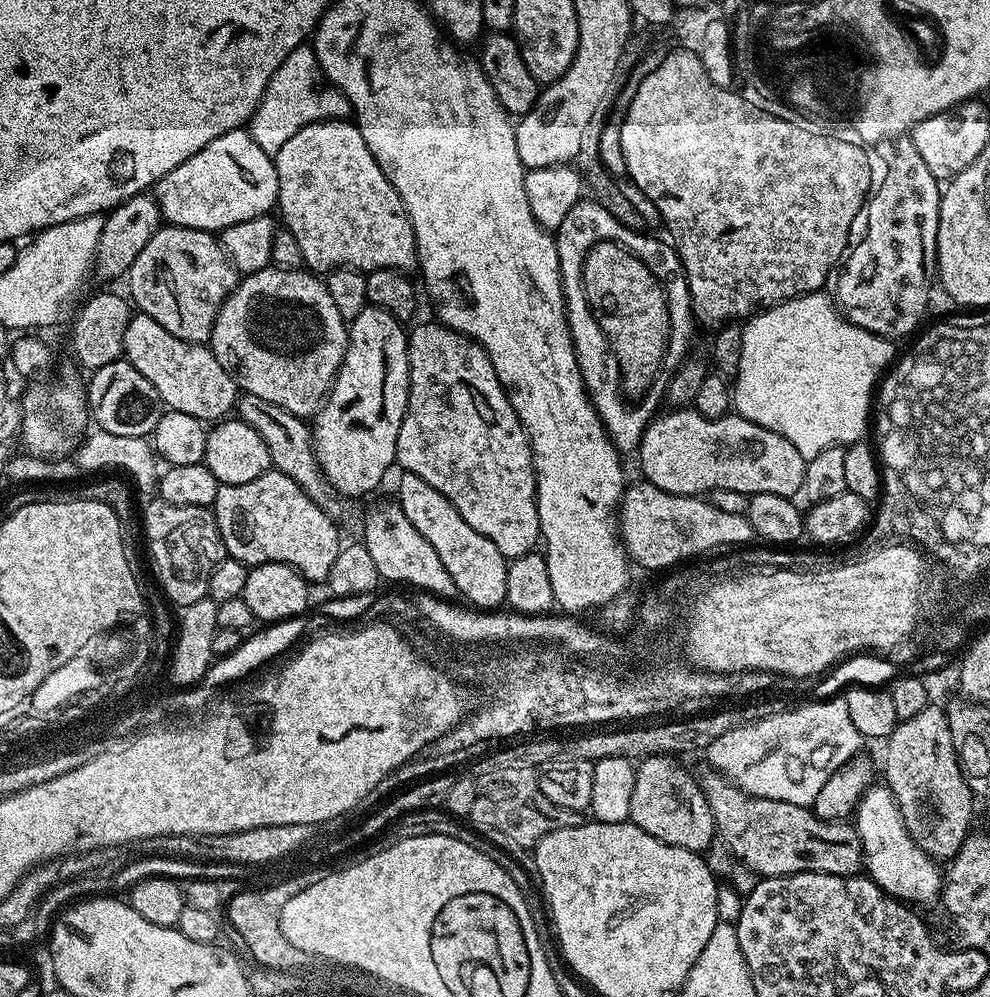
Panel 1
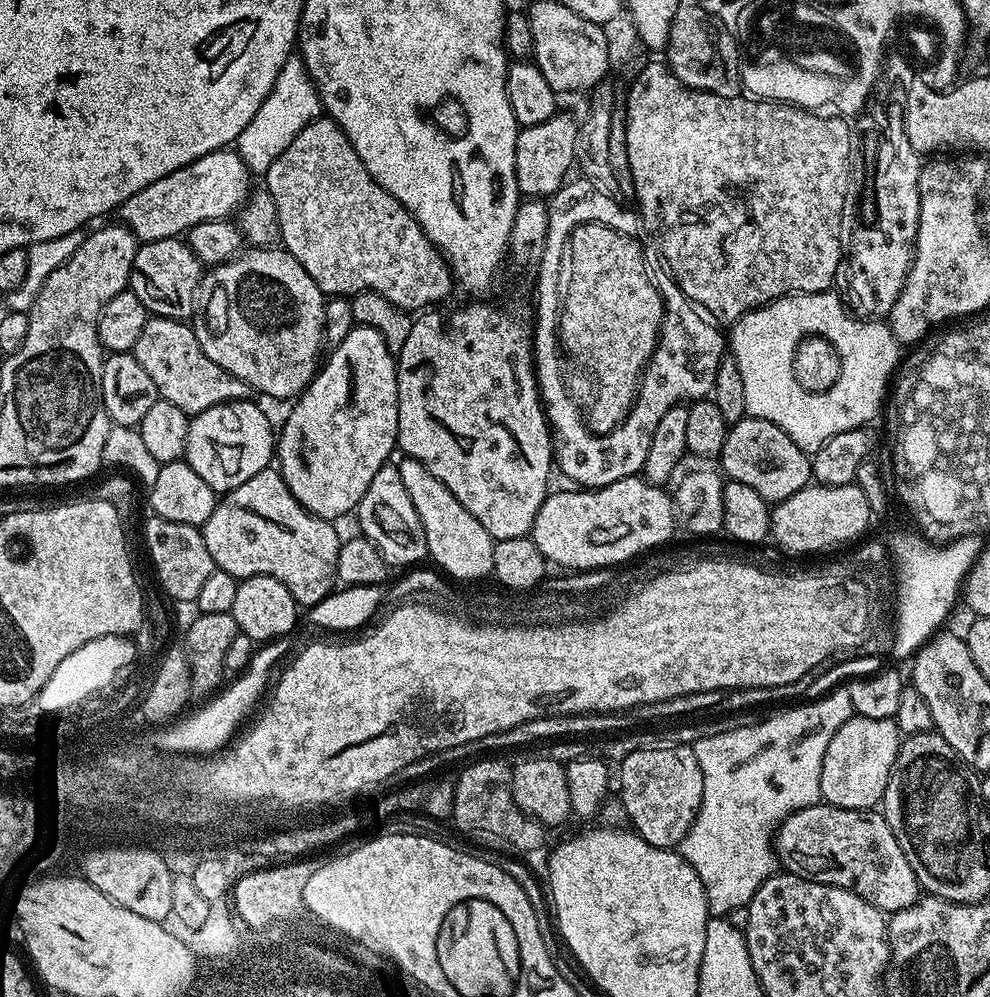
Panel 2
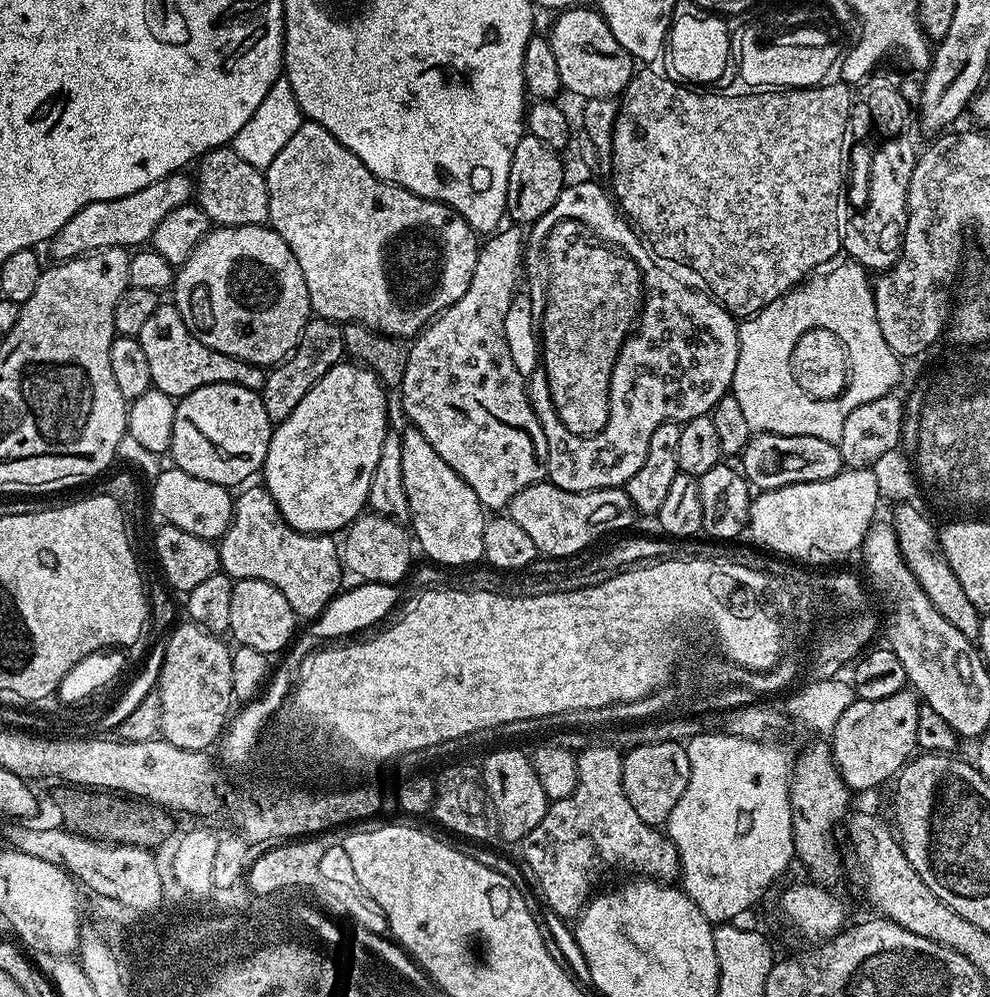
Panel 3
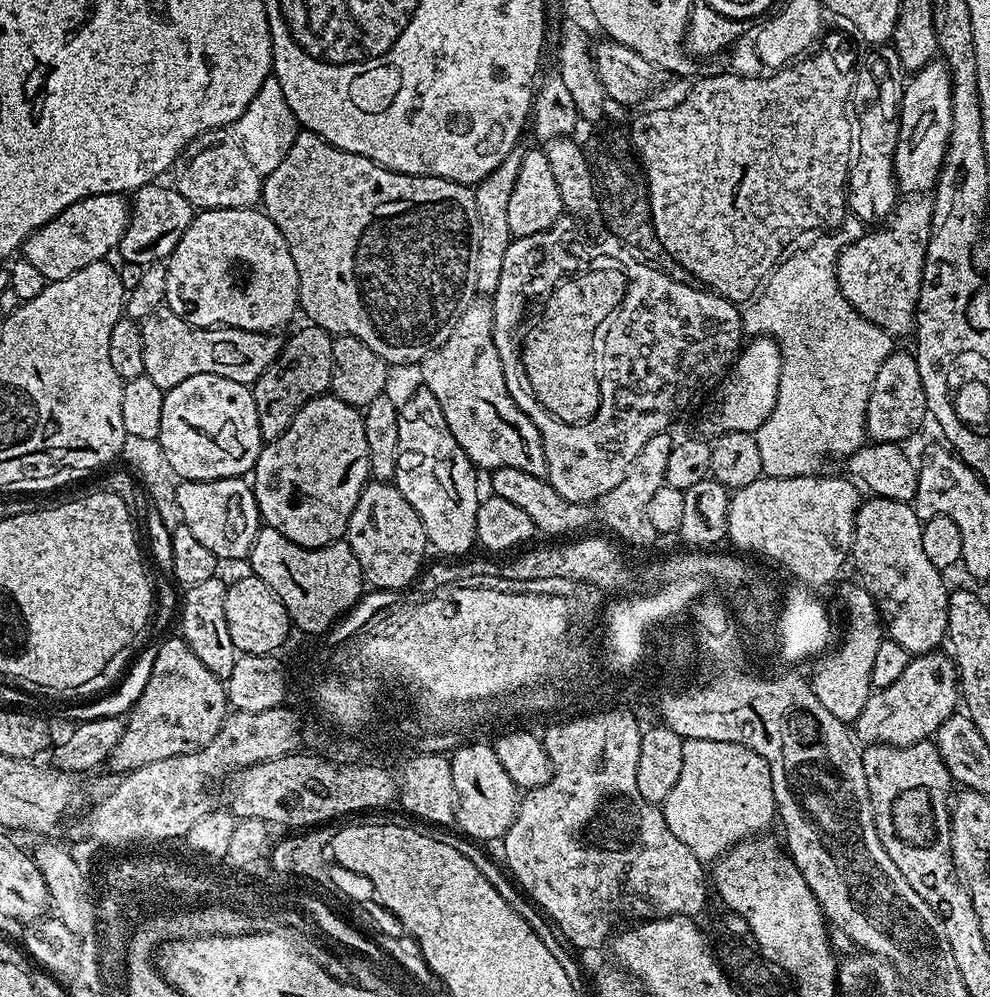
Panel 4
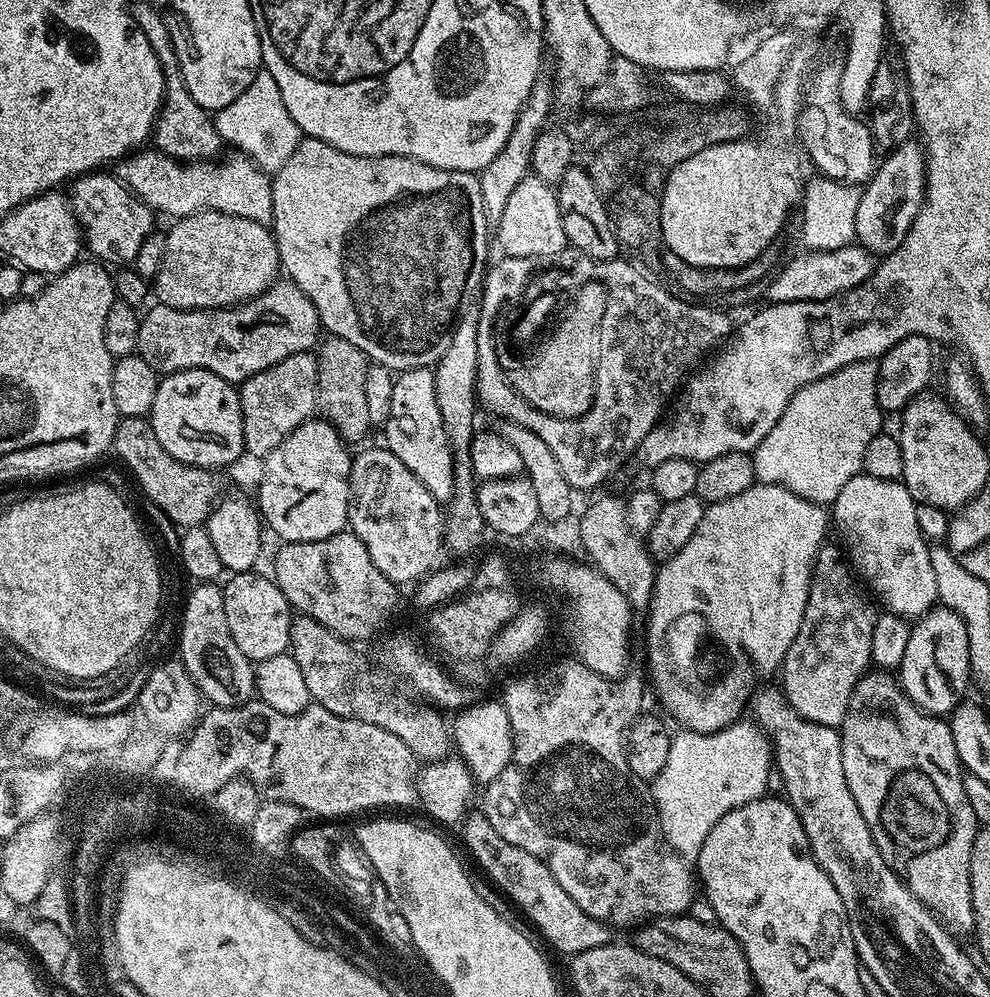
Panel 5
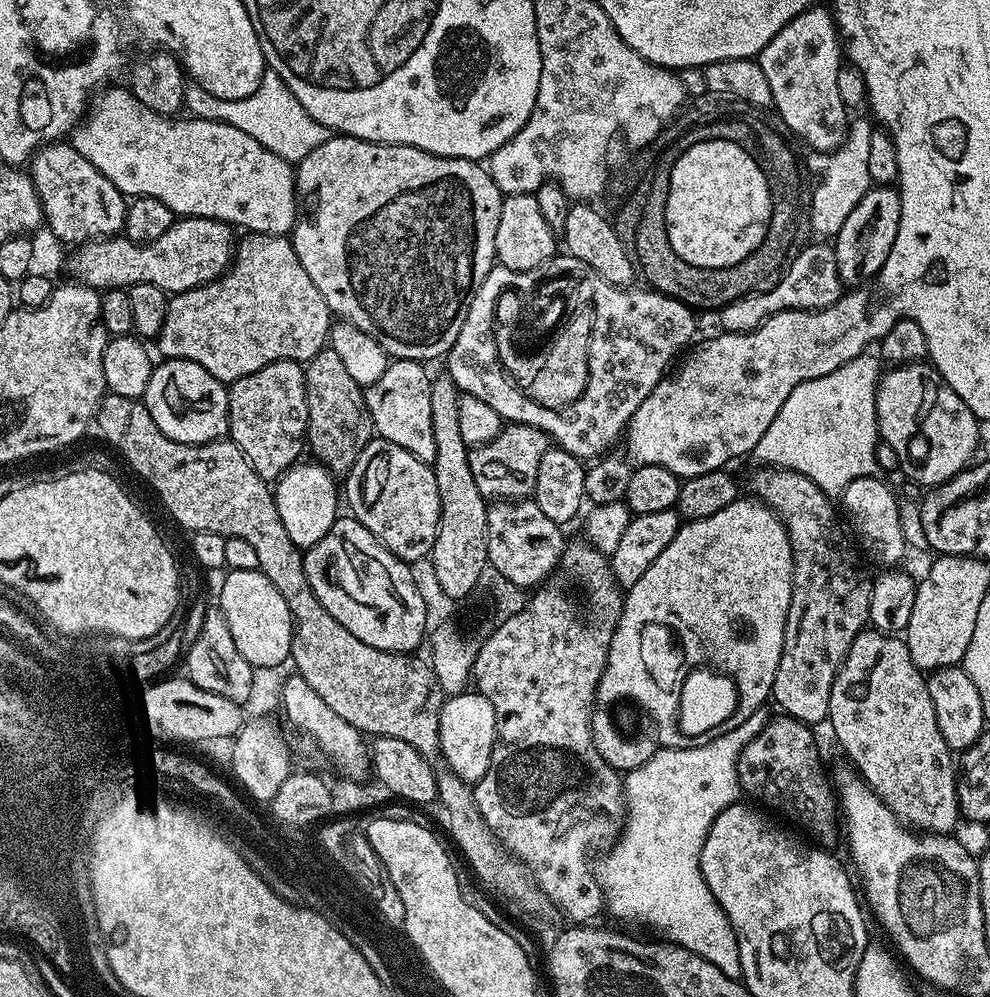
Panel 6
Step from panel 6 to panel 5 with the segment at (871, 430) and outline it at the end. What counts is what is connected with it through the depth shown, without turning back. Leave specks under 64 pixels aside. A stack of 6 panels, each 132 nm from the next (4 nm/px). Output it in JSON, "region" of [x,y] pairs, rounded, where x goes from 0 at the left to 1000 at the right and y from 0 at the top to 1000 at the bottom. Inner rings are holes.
{"region":[[[868,361],[866,365],[807,389],[802,399],[798,399],[794,411],[790,411],[786,423],[782,423],[778,435],[774,435],[759,454],[765,482],[785,485],[808,499],[829,508],[839,508],[846,499],[846,491],[851,491],[859,479],[870,476],[875,447],[879,447],[879,439],[891,431],[891,414],[885,398],[885,367],[884,361]]]}

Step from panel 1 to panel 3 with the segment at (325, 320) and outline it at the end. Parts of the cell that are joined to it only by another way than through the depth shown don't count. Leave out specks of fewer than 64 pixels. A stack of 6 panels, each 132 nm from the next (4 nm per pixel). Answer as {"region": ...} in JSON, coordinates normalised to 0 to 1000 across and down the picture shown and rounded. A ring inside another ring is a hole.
{"region":[[[271,225],[236,227],[235,229],[215,228],[204,239],[204,243],[200,243],[200,247],[196,247],[192,259],[188,259],[188,263],[181,266],[176,277],[177,293],[176,304],[180,315],[184,319],[184,323],[188,323],[192,335],[196,335],[196,339],[200,339],[200,343],[204,343],[204,347],[212,347],[212,351],[220,351],[220,355],[228,355],[232,359],[240,359],[244,363],[261,365],[268,371],[282,365],[299,350],[299,344],[303,342],[305,331],[317,317],[313,295],[309,291],[309,279],[305,279],[305,267],[301,267],[301,259],[297,259],[293,247],[289,247],[289,243],[285,243],[283,236]]]}

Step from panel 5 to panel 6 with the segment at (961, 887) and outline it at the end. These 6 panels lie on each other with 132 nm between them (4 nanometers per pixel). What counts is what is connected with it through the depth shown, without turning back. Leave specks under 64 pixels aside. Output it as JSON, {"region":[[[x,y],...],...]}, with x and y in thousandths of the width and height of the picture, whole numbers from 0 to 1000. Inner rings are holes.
{"region":[[[874,632],[865,637],[846,676],[842,680],[842,688],[838,692],[835,725],[840,726],[840,734],[844,737],[849,752],[857,757],[856,765],[864,770],[865,775],[881,789],[883,796],[887,796],[887,800],[891,800],[891,804],[895,804],[895,808],[899,808],[899,812],[912,826],[916,826],[918,830],[928,832],[933,837],[962,837],[967,834],[965,831],[966,825],[971,825],[972,822],[970,813],[971,791],[966,790],[968,766],[967,763],[966,766],[962,763],[964,755],[959,750],[956,740],[952,740],[952,732],[947,732],[947,720],[943,716],[943,704],[939,704],[939,692],[934,675],[925,667],[923,660],[919,660],[916,645],[908,637],[884,632]]]}

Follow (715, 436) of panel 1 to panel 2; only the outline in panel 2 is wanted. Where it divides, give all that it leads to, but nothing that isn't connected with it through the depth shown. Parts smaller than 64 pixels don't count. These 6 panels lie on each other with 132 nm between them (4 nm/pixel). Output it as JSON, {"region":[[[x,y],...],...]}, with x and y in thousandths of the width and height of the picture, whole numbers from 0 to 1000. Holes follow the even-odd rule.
{"region":[[[756,417],[736,428],[725,465],[735,481],[744,481],[759,487],[777,504],[798,499],[798,495],[821,484],[817,454],[810,452],[795,435],[786,427],[782,427],[782,423],[768,421],[765,417]]]}

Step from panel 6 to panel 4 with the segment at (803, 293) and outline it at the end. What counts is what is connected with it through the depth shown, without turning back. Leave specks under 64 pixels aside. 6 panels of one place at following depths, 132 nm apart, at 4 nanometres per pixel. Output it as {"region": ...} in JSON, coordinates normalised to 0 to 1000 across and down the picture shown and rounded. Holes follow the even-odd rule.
{"region":[[[933,195],[914,196],[896,224],[848,250],[844,261],[844,282],[855,303],[902,339],[922,332],[940,226],[940,200]]]}

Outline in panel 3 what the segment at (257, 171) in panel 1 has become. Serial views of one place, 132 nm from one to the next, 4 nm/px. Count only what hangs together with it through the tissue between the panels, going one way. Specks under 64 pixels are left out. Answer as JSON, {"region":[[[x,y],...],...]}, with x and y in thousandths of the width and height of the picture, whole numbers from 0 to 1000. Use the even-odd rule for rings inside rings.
{"region":[[[185,172],[174,173],[168,179],[147,187],[130,197],[115,199],[114,201],[100,201],[75,215],[59,235],[55,235],[47,242],[46,250],[57,263],[74,261],[85,257],[88,253],[98,253],[104,249],[136,250],[151,244],[160,231],[164,219],[172,215],[172,211],[180,211],[180,207],[191,204],[196,197],[196,181],[193,176]]]}

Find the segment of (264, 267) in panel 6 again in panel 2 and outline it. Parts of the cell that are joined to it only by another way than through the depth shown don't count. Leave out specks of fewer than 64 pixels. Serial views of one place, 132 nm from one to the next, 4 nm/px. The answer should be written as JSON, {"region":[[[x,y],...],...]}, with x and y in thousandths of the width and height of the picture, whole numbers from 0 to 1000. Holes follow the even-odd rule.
{"region":[[[167,317],[151,319],[147,327],[143,327],[143,335],[139,335],[135,356],[143,371],[152,375],[156,387],[160,387],[162,400],[176,403],[176,407],[191,419],[224,403],[256,400],[255,389],[244,383],[244,379],[236,379],[236,375],[224,371],[220,363],[212,363],[212,359],[204,355],[196,331],[185,321],[173,321]]]}

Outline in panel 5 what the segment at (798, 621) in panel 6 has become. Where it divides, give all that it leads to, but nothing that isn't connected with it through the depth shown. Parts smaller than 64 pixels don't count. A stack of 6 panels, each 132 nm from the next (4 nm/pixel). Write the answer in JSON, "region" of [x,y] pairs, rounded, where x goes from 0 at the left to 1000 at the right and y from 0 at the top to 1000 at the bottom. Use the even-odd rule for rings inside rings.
{"region":[[[839,544],[828,547],[816,585],[810,628],[802,644],[798,644],[798,652],[794,652],[786,678],[792,681],[790,693],[803,714],[823,726],[847,731],[866,684],[881,666],[879,640],[883,640],[887,614],[881,611],[882,599],[867,581],[854,555],[845,547],[844,550]]]}

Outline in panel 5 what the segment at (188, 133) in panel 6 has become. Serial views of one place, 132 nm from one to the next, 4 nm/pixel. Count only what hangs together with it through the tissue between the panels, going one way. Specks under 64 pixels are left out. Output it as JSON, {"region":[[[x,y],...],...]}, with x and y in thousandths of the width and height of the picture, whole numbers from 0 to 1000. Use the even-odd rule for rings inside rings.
{"region":[[[138,150],[132,156],[120,161],[116,165],[115,173],[132,189],[138,201],[151,205],[159,214],[167,213],[168,216],[174,217],[173,219],[194,217],[197,213],[223,213],[240,219],[253,219],[253,223],[261,223],[268,227],[274,226],[275,182],[272,174],[266,173],[252,156],[230,155],[234,156],[227,155],[222,159],[200,160],[185,164],[166,152]]]}

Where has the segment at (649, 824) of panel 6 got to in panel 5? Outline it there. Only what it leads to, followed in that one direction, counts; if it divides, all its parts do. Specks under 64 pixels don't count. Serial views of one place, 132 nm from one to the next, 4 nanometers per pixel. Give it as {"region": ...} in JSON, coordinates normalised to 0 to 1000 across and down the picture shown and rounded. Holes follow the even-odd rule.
{"region":[[[744,724],[724,734],[684,733],[677,744],[677,756],[673,760],[673,768],[658,783],[659,803],[667,817],[667,834],[674,850],[684,859],[702,861],[709,853],[709,845],[713,845],[713,837],[737,812],[749,808],[754,804],[764,802],[773,797],[776,790],[776,773],[782,770],[782,751],[767,726],[763,724]]]}

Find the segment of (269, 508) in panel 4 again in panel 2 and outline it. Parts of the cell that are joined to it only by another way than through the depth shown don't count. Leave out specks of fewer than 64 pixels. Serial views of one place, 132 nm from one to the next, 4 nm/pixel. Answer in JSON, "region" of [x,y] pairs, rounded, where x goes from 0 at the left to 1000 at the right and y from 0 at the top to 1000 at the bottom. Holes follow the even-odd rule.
{"region":[[[357,327],[354,335],[349,335],[349,339],[345,339],[343,345],[338,346],[334,350],[335,354],[330,354],[329,360],[322,366],[321,372],[316,377],[315,382],[311,384],[311,388],[298,398],[297,404],[294,406],[295,414],[291,417],[291,422],[287,425],[287,430],[281,433],[281,472],[283,478],[289,483],[289,487],[293,491],[293,495],[297,495],[299,503],[318,518],[323,518],[327,522],[336,524],[342,523],[342,518],[347,518],[357,513],[360,507],[364,505],[366,495],[370,495],[370,487],[374,487],[374,482],[378,480],[378,475],[382,475],[382,471],[386,466],[393,464],[392,457],[401,448],[400,436],[402,435],[402,383],[400,382],[400,362],[401,358],[390,347],[390,343],[386,339],[386,335],[382,335],[382,331],[377,329],[365,329]]]}

